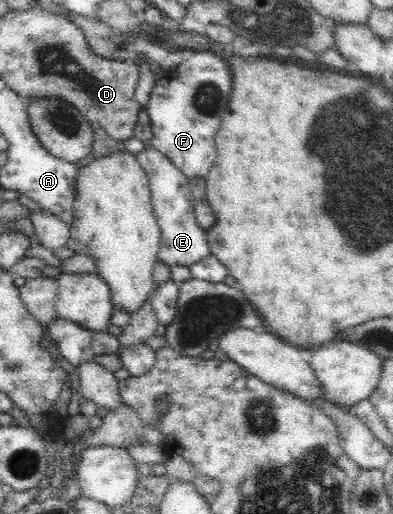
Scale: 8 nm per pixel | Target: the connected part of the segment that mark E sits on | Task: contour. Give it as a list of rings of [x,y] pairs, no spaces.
[[[154,147],[144,149],[134,155],[141,168],[146,172],[151,193],[153,214],[161,231],[157,260],[168,266],[190,266],[204,256],[211,254],[206,234],[197,224],[195,200],[192,197],[189,181],[169,162],[168,157]]]

